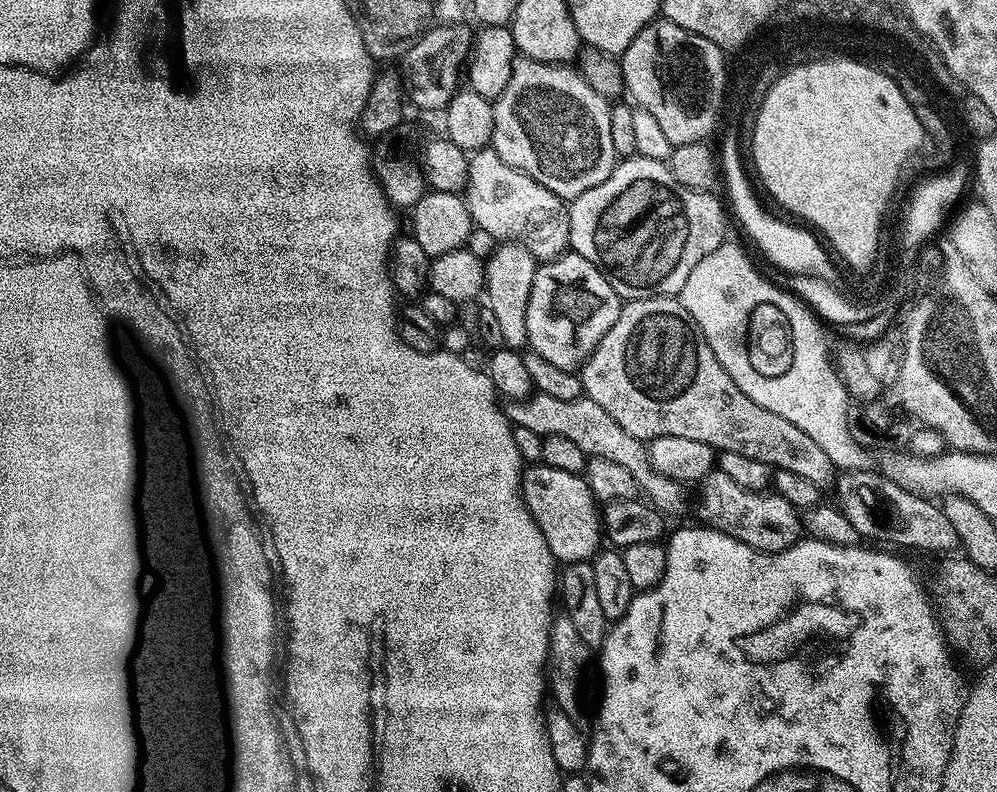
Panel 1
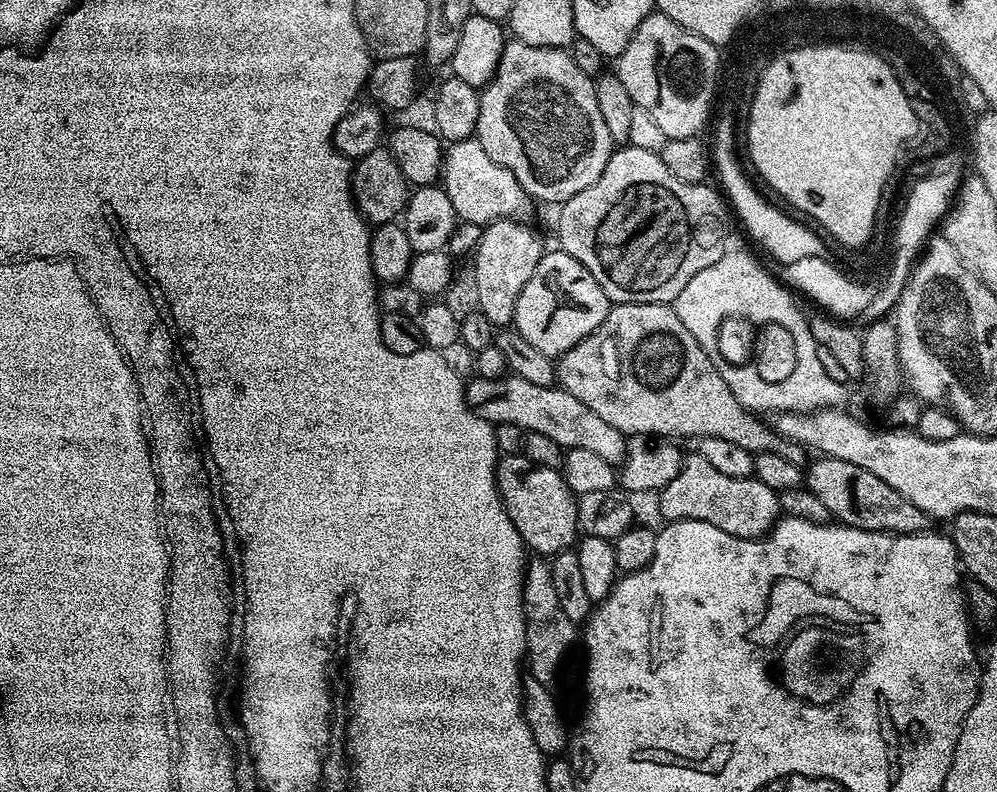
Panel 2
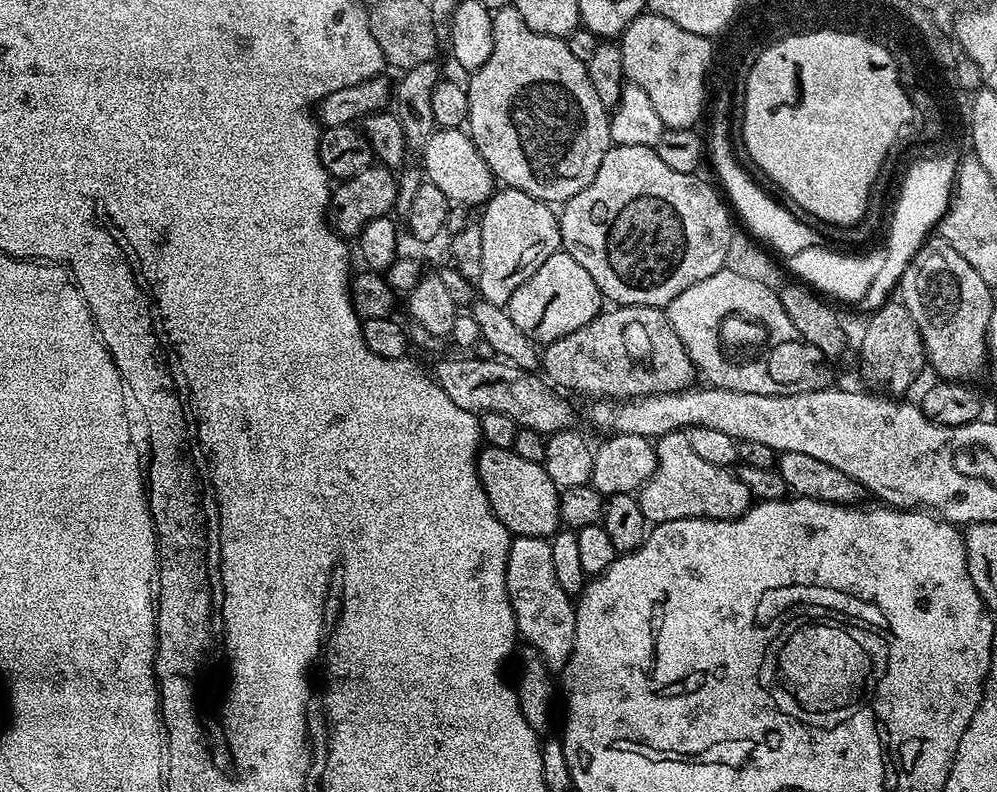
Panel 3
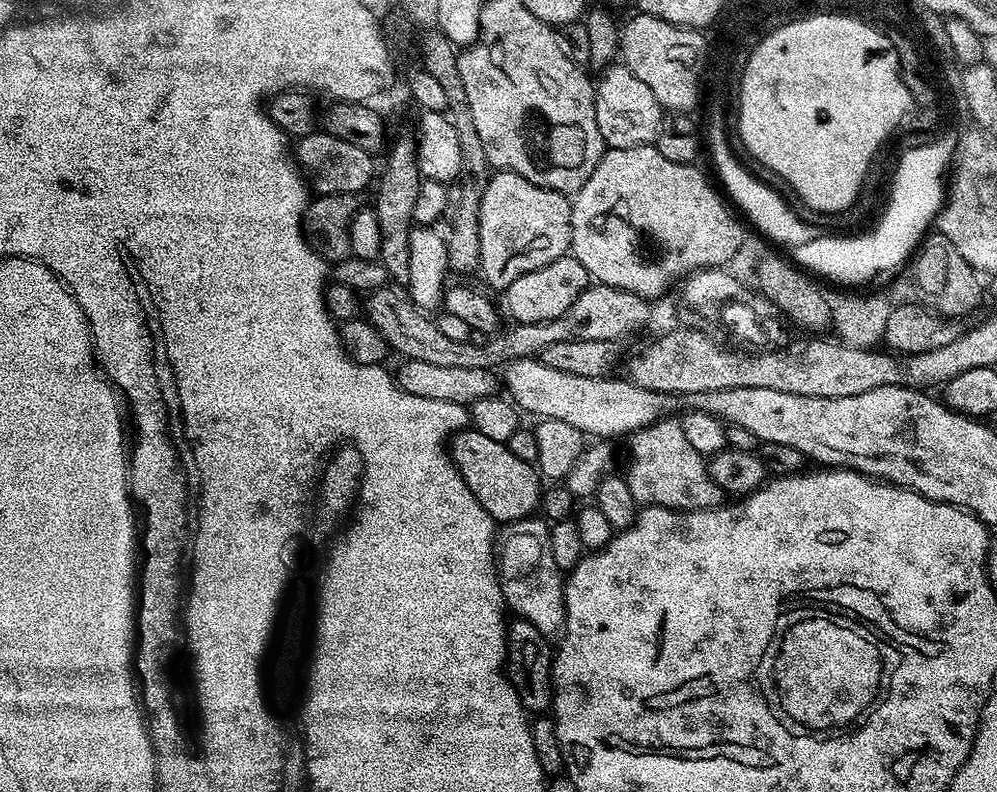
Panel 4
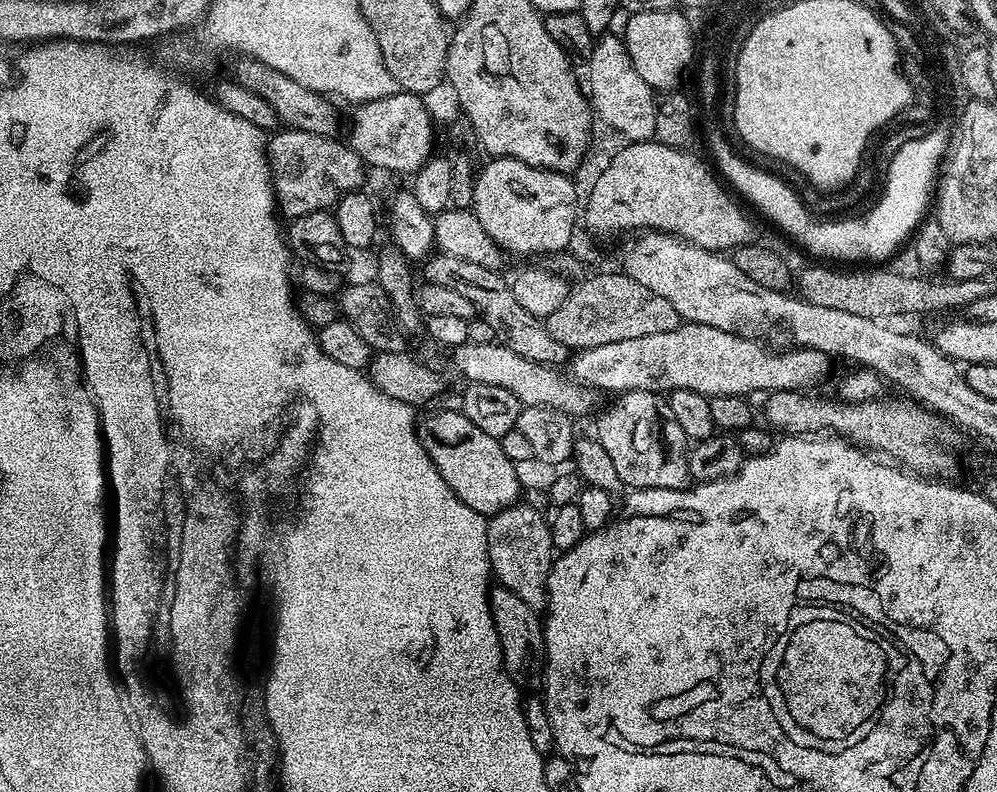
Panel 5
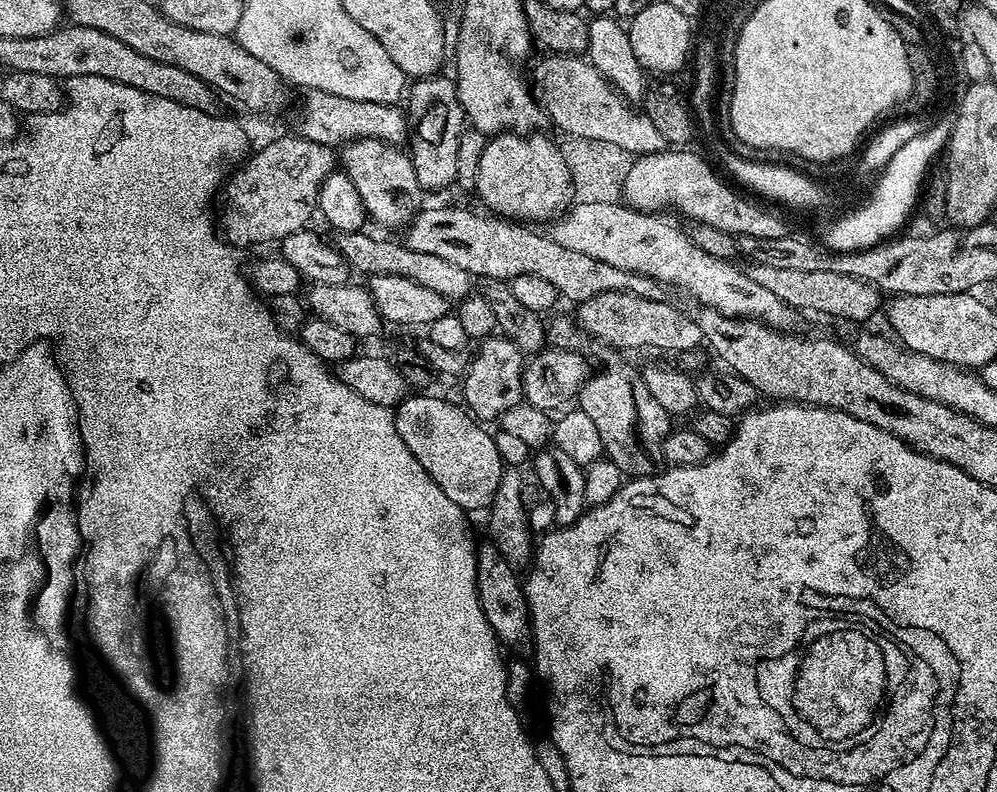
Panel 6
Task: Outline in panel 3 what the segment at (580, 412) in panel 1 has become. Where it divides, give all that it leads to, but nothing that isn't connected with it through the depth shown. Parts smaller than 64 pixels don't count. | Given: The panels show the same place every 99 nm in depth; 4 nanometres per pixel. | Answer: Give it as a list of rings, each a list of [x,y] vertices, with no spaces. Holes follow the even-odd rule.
[[[440,360],[434,367],[434,375],[436,384],[446,390],[450,402],[454,402],[454,406],[462,406],[462,410],[467,412],[504,414],[521,428],[533,428],[545,434],[577,427],[576,412],[571,402],[559,396],[564,394],[541,379],[535,371],[519,368],[507,360]]]

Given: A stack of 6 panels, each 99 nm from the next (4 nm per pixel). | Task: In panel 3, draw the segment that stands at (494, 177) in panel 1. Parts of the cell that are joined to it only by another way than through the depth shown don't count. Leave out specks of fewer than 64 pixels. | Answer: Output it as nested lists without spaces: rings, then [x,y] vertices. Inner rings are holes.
[[[440,128],[434,131],[422,149],[422,156],[422,172],[427,183],[438,186],[438,190],[442,190],[442,194],[446,194],[453,205],[487,205],[494,191],[494,177],[467,131],[460,128]]]

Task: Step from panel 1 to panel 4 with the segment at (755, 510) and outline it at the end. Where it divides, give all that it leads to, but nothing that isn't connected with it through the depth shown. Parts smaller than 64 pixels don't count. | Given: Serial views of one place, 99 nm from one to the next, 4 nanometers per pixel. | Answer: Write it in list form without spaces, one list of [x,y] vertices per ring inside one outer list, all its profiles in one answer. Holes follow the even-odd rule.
[[[679,419],[655,420],[650,426],[632,433],[627,444],[626,479],[637,505],[697,512],[703,508],[718,508],[725,503],[725,492],[720,489],[718,482],[710,478],[705,457],[700,456],[690,442],[686,442]]]

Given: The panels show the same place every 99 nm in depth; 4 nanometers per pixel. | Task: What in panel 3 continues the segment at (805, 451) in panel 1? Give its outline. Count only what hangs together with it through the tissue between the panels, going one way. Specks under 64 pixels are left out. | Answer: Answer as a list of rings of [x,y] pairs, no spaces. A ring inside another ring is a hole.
[[[634,304],[616,306],[611,310],[613,312],[601,311],[600,315],[595,316],[589,324],[574,330],[574,334],[566,334],[554,342],[543,345],[542,372],[553,385],[561,389],[573,388],[584,396],[592,396],[591,398],[618,401],[663,392],[682,392],[697,383],[698,369],[688,357],[682,338],[674,334],[674,326],[670,326],[667,315],[661,309]]]

